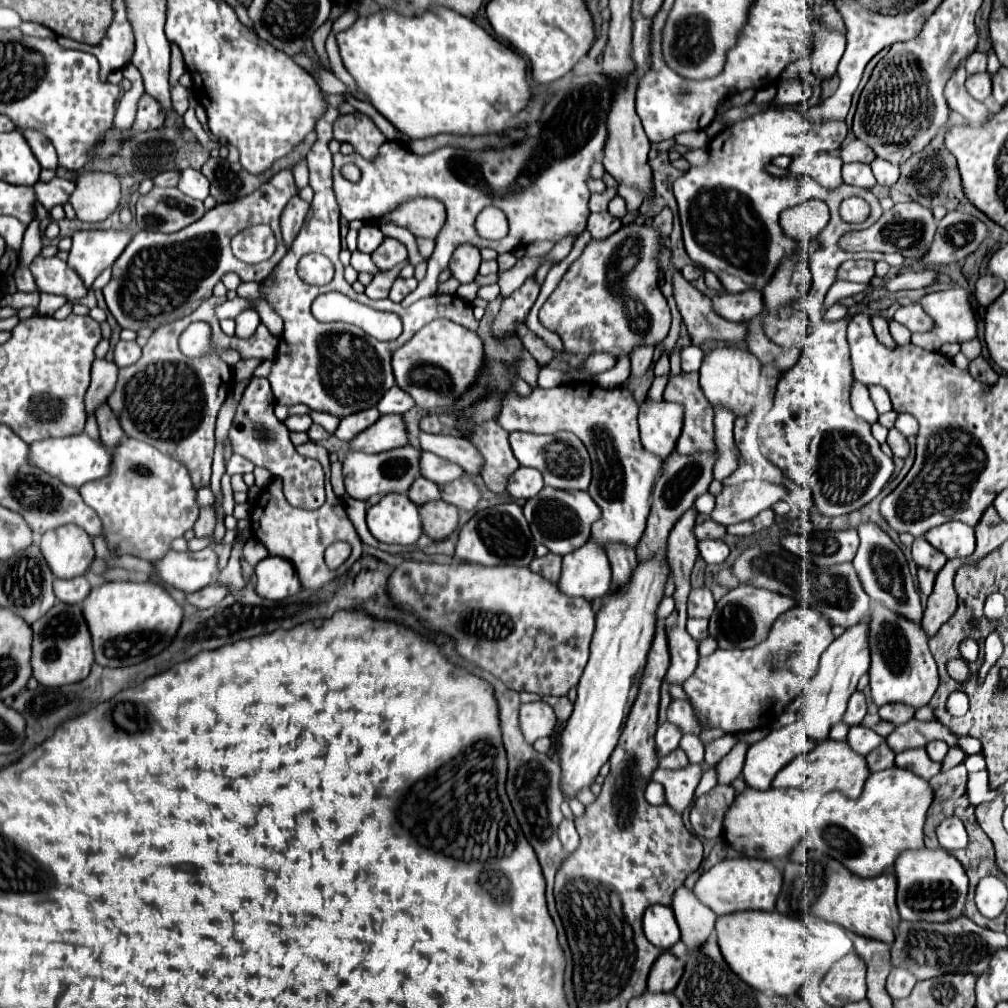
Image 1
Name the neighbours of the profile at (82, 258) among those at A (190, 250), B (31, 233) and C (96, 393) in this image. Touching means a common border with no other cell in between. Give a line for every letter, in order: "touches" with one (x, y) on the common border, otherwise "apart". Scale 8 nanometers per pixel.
A: touches (124, 249)
B: apart
C: apart

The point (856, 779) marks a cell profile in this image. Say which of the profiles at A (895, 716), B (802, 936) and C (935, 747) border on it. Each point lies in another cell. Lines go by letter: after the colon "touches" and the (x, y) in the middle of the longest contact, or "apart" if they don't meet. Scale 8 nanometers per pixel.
A: apart
B: apart
C: apart

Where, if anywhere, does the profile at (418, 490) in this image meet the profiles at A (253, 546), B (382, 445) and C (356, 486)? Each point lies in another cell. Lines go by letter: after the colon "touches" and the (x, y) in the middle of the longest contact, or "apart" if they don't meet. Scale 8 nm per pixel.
A: apart
B: apart
C: touches (412, 483)

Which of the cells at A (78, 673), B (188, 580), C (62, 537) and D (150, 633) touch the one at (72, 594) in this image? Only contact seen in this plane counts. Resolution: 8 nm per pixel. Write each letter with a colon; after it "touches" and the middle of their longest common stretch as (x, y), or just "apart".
A: touches (67, 602)
B: apart
C: touches (68, 578)
D: touches (88, 594)

